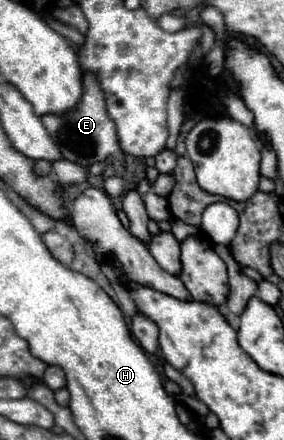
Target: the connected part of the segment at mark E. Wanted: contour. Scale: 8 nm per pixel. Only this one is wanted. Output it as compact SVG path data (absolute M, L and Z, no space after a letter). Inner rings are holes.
M84 72L82 88L84 88L82 98L72 110L64 112L64 114L44 114L40 120L46 126L50 138L54 140L54 144L58 146L62 158L72 160L72 162L88 168L96 162L102 162L106 156L114 156L112 166L108 166L104 170L104 178L112 176L112 174L122 176L124 174L124 166L122 166L124 164L124 152L118 146L116 128L114 128L114 122L110 120L110 116L106 112L106 102L104 102L102 88L98 84L96 76L90 76L90 72Z

